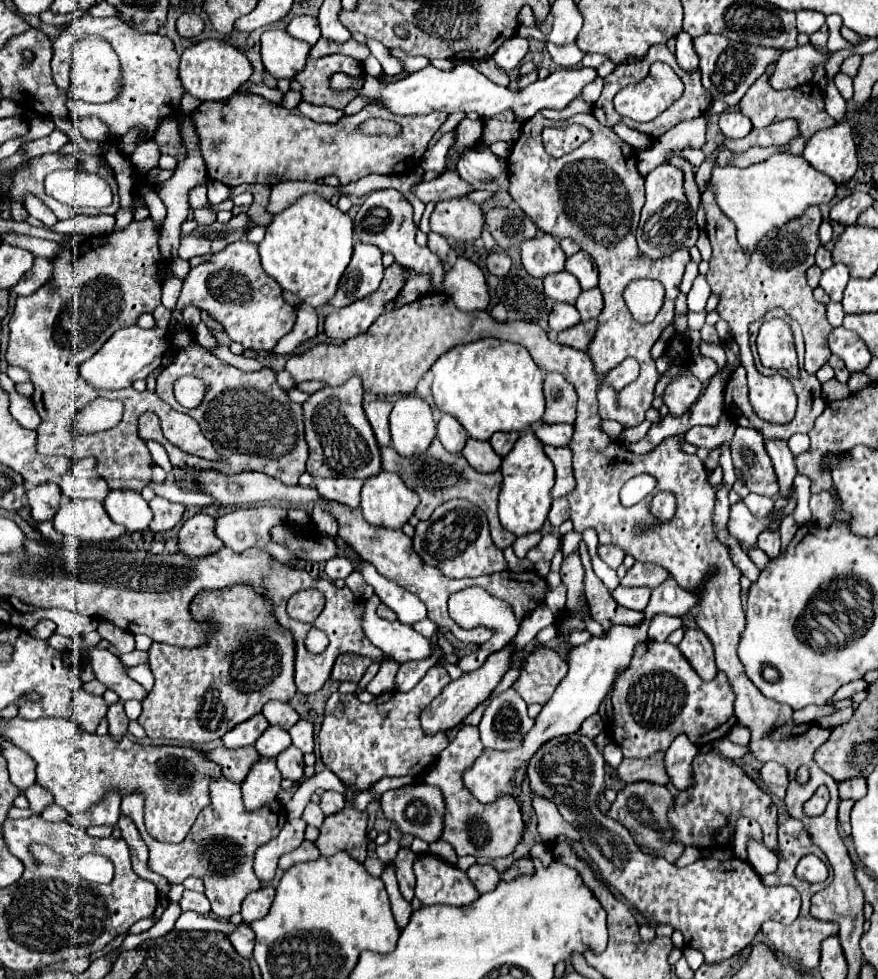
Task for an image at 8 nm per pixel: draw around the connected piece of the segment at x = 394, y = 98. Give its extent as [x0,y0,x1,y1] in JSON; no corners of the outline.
[330,63,596,121]

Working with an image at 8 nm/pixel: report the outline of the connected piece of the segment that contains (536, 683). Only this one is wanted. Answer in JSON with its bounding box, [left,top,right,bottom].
[514,647,568,705]

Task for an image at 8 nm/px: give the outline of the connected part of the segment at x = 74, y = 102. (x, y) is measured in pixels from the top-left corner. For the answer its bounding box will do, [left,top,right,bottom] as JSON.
[66,15,182,139]

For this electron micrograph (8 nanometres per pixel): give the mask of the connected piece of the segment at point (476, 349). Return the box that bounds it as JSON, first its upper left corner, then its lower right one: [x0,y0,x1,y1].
[432,339,544,453]

